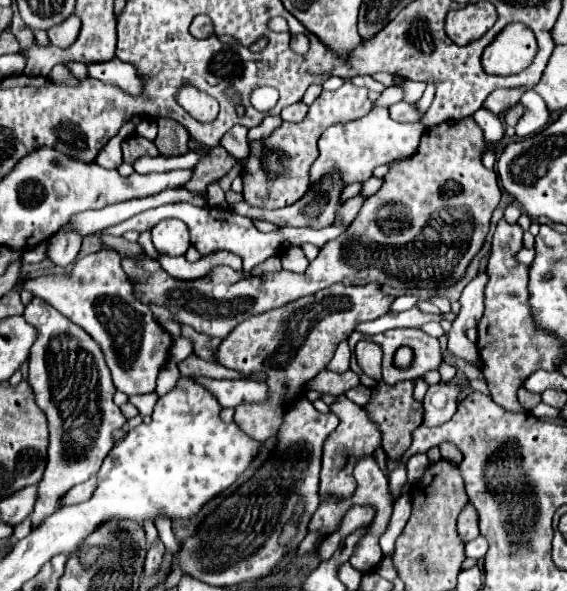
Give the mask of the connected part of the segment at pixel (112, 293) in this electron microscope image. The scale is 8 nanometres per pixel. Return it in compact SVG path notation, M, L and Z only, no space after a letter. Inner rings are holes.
M102 248L94 254L78 258L68 274L38 276L20 284L24 290L30 290L34 296L46 300L66 318L84 328L102 346L116 390L124 392L126 396L150 394L156 390L156 378L170 358L170 346L174 340L158 324L150 306L136 298L132 282L122 270L120 260L122 258L116 250ZM90 316L94 316L94 320L88 322ZM100 316L106 320L100 322Z

